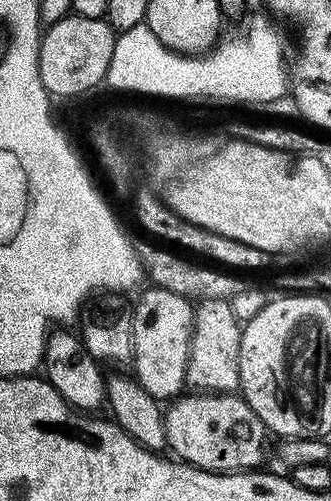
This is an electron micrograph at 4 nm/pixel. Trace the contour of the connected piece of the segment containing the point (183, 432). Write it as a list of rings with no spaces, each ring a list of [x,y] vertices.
[[[202,391],[199,397],[186,397],[182,395],[173,402],[171,409],[165,410],[166,441],[169,450],[174,451],[173,456],[181,459],[188,465],[195,465],[197,469],[212,471],[213,473],[241,473],[254,471],[266,457],[266,437],[268,430],[266,424],[252,411],[245,397],[235,395],[233,392],[207,392]]]

